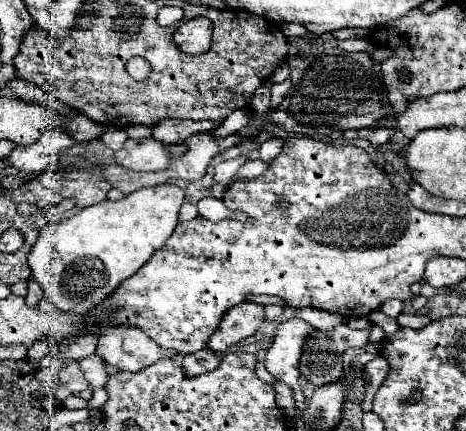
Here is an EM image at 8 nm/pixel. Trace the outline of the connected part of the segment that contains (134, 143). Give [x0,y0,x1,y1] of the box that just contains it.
[114,138,170,172]

